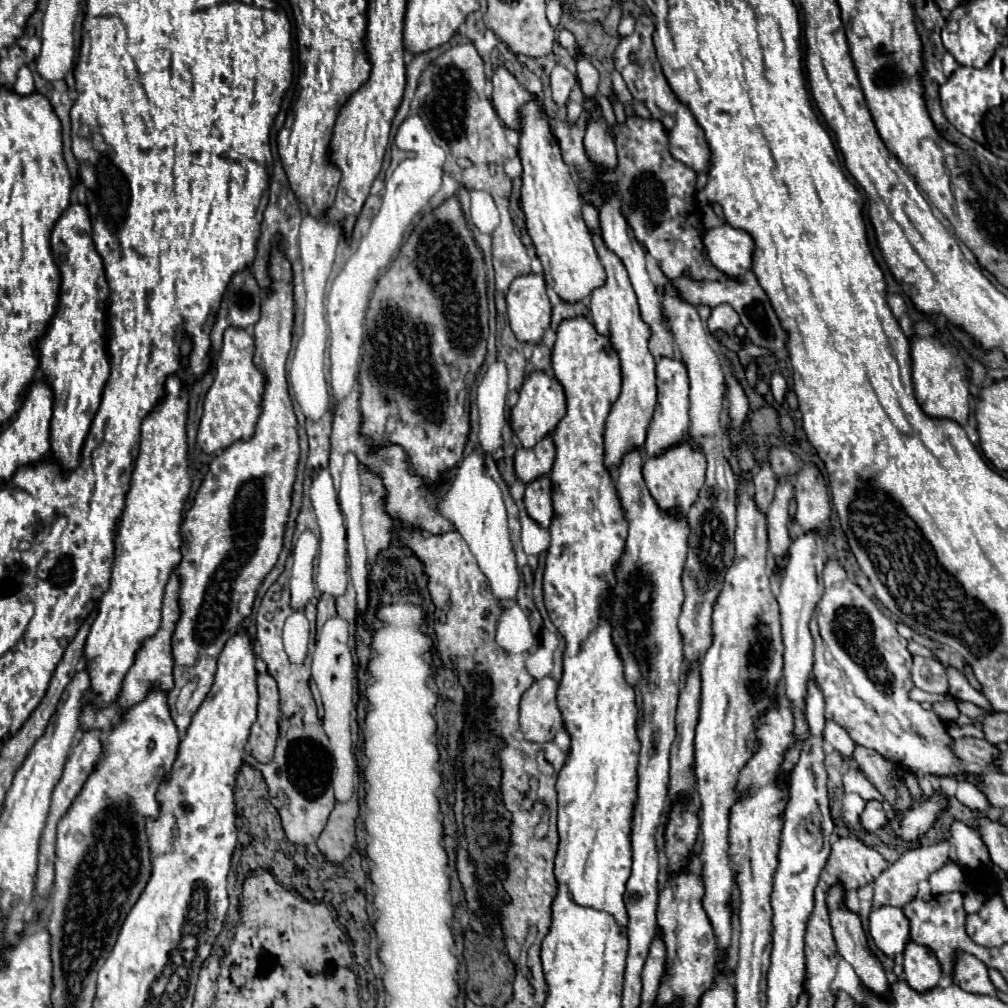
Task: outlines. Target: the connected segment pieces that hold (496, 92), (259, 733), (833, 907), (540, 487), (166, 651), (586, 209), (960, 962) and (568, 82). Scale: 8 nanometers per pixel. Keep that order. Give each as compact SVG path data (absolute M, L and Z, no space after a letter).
M496 68L492 78L492 104L510 130L520 132L520 108L534 96L506 70L506 68Z
M258 674L258 718L250 734L250 754L258 762L270 762L274 758L274 746L278 740L278 688L270 674Z
M834 884L830 886L828 890L828 896L826 896L826 906L828 906L828 912L830 912L830 924L832 924L832 930L834 930L834 940L836 940L836 948L838 952L842 954L842 958L852 964L854 972L858 974L862 986L866 986L870 992L878 994L878 996L888 996L888 980L886 980L886 974L884 974L884 968L880 964L880 960L874 956L874 952L868 948L868 942L866 942L866 934L862 930L862 924L860 924L860 918L856 912L850 912L844 904L844 888L842 884Z
M540 476L526 484L524 506L532 520L536 520L542 528L548 528L552 522L552 484L548 476Z
M172 572L168 584L166 584L166 594L164 594L164 606L162 606L162 624L160 630L152 636L146 638L140 646L140 650L136 652L134 664L128 670L124 684L122 684L122 694L120 694L120 708L126 706L126 702L138 702L138 698L146 698L146 686L150 686L150 682L162 682L162 690L170 690L174 686L174 678L172 678L172 634L176 628L176 622L180 618L180 604L178 604L178 592L180 592L180 578L176 572Z
M584 204L582 206L582 212L584 212L584 220L586 220L586 226L590 228L592 234L600 234L600 218L598 218L598 210L590 204Z
M958 952L952 970L952 982L966 992L980 992L996 996L996 988L988 978L986 966L972 954Z
M560 64L554 66L554 70L550 72L550 88L552 88L552 98L558 106L566 106L574 84L576 84L576 76L572 72L568 72Z

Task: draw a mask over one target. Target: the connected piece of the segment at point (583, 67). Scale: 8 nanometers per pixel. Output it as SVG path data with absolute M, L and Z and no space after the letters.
M580 56L576 60L576 76L578 76L578 82L582 86L584 96L586 98L596 96L596 90L598 90L598 72L596 72L596 68L588 60L584 60Z

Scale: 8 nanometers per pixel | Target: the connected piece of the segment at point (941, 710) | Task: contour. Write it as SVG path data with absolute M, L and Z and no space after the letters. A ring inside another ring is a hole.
M946 698L946 700L942 700L942 702L934 702L934 704L932 704L932 710L934 710L934 714L936 714L942 722L946 722L946 724L954 722L954 720L960 716L960 712L958 712L958 708L956 708L956 698Z

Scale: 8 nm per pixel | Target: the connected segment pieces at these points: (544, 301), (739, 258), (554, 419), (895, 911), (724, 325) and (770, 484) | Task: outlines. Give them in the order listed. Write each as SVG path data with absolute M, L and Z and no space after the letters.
M542 274L516 276L506 294L508 322L520 342L540 342L550 326L550 300Z
M722 224L712 228L704 236L704 248L710 262L730 278L740 278L752 268L754 240L748 232Z
M534 370L526 376L520 388L518 404L512 408L512 416L510 416L512 430L518 432L524 448L532 448L536 442L540 442L544 436L548 436L556 428L556 424L564 418L564 414L566 414L566 396L564 396L562 384L550 372Z
M894 906L872 908L868 930L876 946L890 958L896 958L898 954L902 954L910 938L908 918L900 908L894 908Z
M720 304L716 308L712 308L710 312L710 318L708 318L708 330L710 334L720 334L720 340L728 338L734 334L734 328L740 324L740 318L736 314L736 310L730 306L730 304Z
M764 464L760 468L760 472L754 476L754 502L762 514L766 514L766 510L774 498L774 478L776 476L768 464Z

